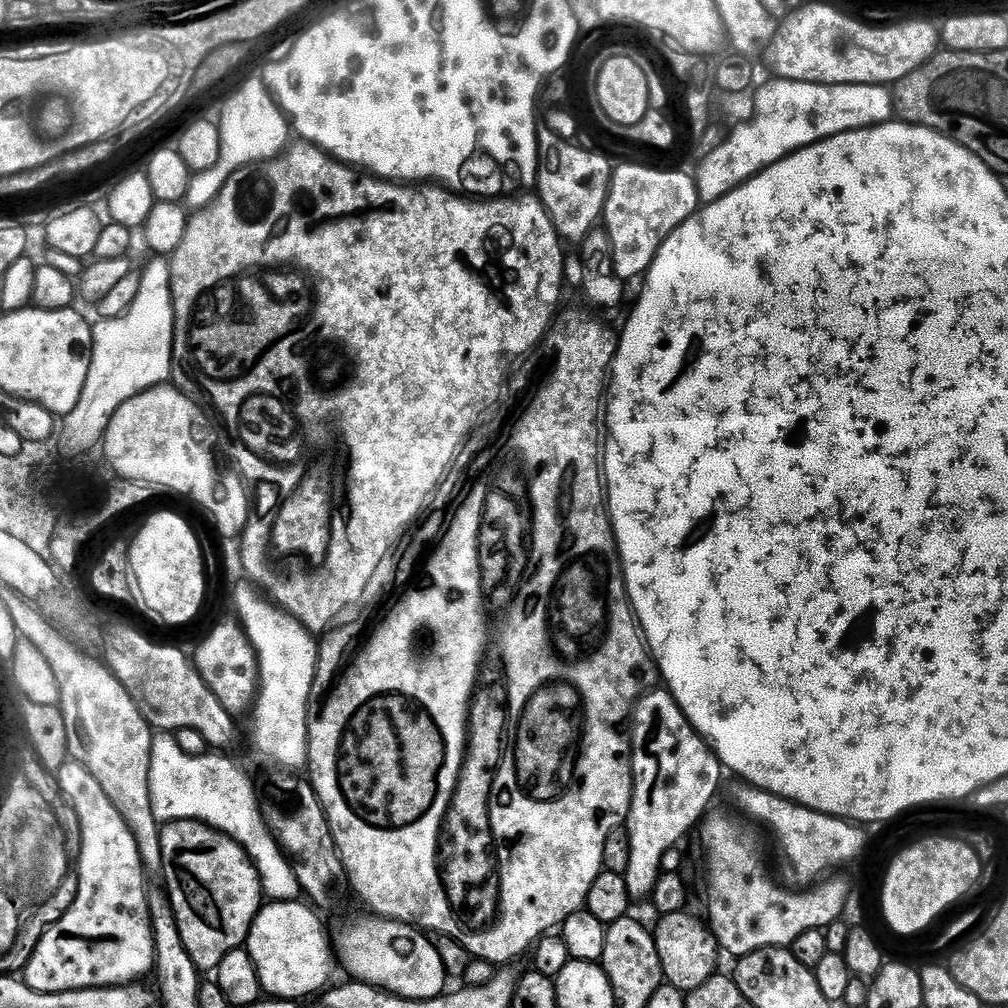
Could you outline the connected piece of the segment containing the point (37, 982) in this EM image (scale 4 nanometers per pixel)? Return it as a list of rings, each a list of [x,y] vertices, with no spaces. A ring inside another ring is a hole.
[[[69,759],[68,763],[62,765],[56,773],[54,773],[56,782],[60,786],[60,792],[68,799],[68,804],[74,806],[74,814],[78,814],[78,822],[80,823],[80,851],[78,859],[74,864],[74,875],[76,878],[76,897],[70,906],[70,910],[66,910],[66,914],[52,927],[44,931],[40,941],[36,943],[36,948],[32,951],[31,958],[25,966],[22,973],[22,979],[29,988],[36,992],[45,992],[46,994],[58,994],[59,992],[81,992],[87,988],[118,988],[121,986],[132,986],[135,980],[140,980],[144,975],[153,971],[156,963],[156,951],[152,942],[151,928],[147,924],[147,901],[145,900],[146,887],[142,882],[146,878],[143,863],[140,861],[140,851],[138,850],[138,842],[134,838],[134,834],[130,830],[130,826],[126,822],[126,818],[122,818],[122,814],[114,802],[110,802],[110,798],[98,780],[94,778],[94,774],[90,774],[90,770],[86,770],[86,766],[79,760]]]

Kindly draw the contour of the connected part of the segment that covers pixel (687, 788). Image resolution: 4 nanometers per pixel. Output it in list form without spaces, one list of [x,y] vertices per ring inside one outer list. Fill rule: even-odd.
[[[653,690],[643,697],[637,703],[634,709],[634,723],[631,725],[632,732],[630,731],[630,743],[632,745],[632,805],[628,811],[628,819],[626,827],[628,829],[628,837],[630,838],[630,862],[628,869],[624,871],[624,881],[626,882],[626,890],[629,897],[633,901],[644,900],[647,901],[652,895],[654,886],[660,877],[660,867],[662,866],[662,854],[666,854],[666,850],[677,847],[681,842],[680,839],[687,834],[688,831],[695,829],[701,823],[702,817],[705,815],[706,809],[709,807],[708,799],[712,796],[712,791],[720,784],[720,772],[722,773],[722,765],[716,758],[716,753],[712,751],[707,740],[699,735],[695,728],[692,727],[691,722],[684,716],[684,711],[676,704],[675,698],[670,695],[666,690]]]

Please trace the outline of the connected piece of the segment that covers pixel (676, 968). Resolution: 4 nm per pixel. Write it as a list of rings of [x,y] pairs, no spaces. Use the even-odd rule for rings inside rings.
[[[685,910],[678,914],[660,916],[657,919],[654,935],[658,962],[662,962],[662,974],[665,981],[685,994],[698,990],[702,982],[717,975],[716,963],[722,957],[722,949],[716,942],[716,936],[703,919],[691,916],[691,911]]]

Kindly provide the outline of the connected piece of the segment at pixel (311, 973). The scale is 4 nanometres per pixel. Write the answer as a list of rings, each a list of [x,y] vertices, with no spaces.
[[[268,902],[248,931],[246,950],[256,967],[261,989],[269,997],[299,1002],[303,996],[323,993],[329,987],[334,954],[322,938],[320,924],[311,910],[304,902]]]

